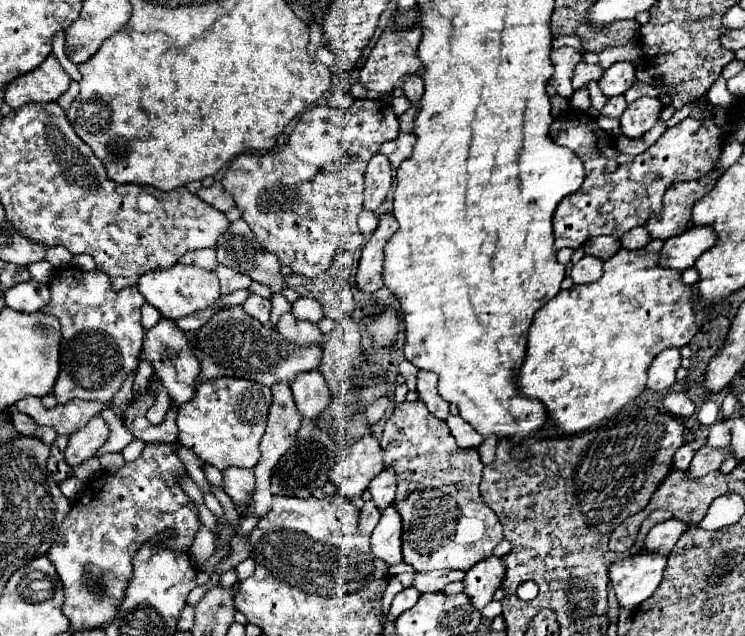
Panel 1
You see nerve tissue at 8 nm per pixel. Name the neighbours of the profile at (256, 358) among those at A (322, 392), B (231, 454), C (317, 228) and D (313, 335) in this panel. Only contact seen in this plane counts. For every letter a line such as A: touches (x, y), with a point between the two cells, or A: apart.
A: touches (303, 372)
B: touches (237, 377)
C: apart
D: touches (295, 342)

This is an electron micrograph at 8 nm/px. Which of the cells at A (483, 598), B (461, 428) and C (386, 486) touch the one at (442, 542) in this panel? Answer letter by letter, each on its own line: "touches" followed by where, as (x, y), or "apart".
A: touches (478, 562)
B: touches (455, 439)
C: touches (396, 479)

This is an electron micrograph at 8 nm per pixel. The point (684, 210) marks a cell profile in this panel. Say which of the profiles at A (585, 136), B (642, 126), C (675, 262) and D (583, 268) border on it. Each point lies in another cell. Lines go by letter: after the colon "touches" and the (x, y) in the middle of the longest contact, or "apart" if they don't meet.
A: touches (669, 187)
B: apart
C: touches (679, 233)
D: apart

